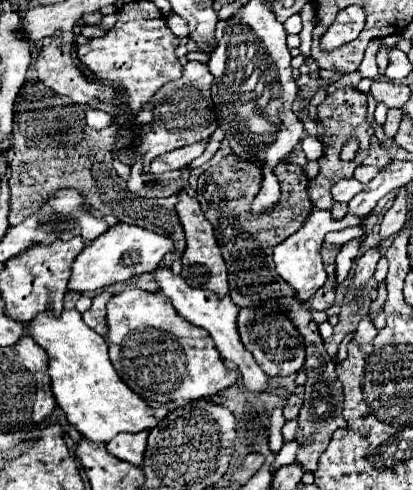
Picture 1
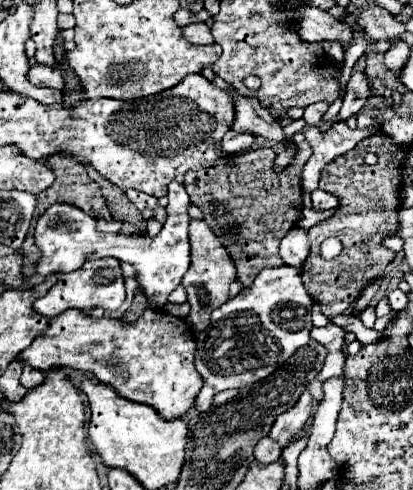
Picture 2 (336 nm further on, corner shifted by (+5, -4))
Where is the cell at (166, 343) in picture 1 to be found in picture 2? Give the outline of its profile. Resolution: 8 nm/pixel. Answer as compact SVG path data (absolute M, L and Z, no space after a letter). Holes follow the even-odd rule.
M148 308L138 322L128 324L122 320L108 318L94 320L92 316L84 316L80 310L66 310L62 312L62 316L48 320L48 330L42 332L42 336L36 336L34 344L30 344L30 348L18 354L16 360L34 366L42 372L48 372L52 368L78 368L82 372L92 372L102 384L110 384L118 396L138 404L154 406L160 418L172 420L180 418L194 406L194 400L202 388L202 380L194 368L194 352L196 342L188 322L170 314L160 316L160 312Z

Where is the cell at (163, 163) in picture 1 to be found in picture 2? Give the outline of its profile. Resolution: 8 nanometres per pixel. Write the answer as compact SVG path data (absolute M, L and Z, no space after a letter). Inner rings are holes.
M226 132L222 140L222 150L230 154L238 154L244 150L250 150L256 144L256 138L250 136L250 132Z

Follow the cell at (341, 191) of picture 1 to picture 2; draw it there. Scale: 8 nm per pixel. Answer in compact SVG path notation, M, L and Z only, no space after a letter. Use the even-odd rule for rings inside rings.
M320 188L312 192L312 208L314 210L324 212L324 210L332 210L336 206L338 206L338 198L336 196L332 196L332 194L328 194L328 192L320 190Z

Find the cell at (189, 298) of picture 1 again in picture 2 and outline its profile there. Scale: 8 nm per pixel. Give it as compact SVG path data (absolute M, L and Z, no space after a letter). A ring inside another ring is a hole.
M172 180L168 185L168 205L166 206L166 224L162 226L160 234L156 238L150 236L124 236L124 234L102 234L96 230L96 218L88 216L76 206L70 204L54 204L48 208L40 218L38 226L34 230L36 246L42 252L40 264L36 266L36 272L42 276L54 274L54 272L72 272L78 270L86 260L98 260L106 256L114 256L118 260L130 262L136 268L136 280L144 288L150 302L158 302L160 306L166 304L166 298L170 292L180 284L182 276L186 274L190 266L190 238L188 238L188 208L190 198L184 190L184 184Z

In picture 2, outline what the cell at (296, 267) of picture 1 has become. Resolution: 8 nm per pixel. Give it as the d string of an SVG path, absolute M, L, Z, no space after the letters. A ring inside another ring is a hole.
M294 266L262 270L248 288L242 288L234 298L230 298L220 308L216 308L212 312L210 326L204 332L196 334L194 366L204 380L204 386L196 396L196 410L206 412L212 406L214 396L222 390L240 388L244 384L252 384L270 376L298 348L306 346L310 340L310 332L306 328L312 328L310 310L312 310L312 298L300 280L300 268L294 268Z

